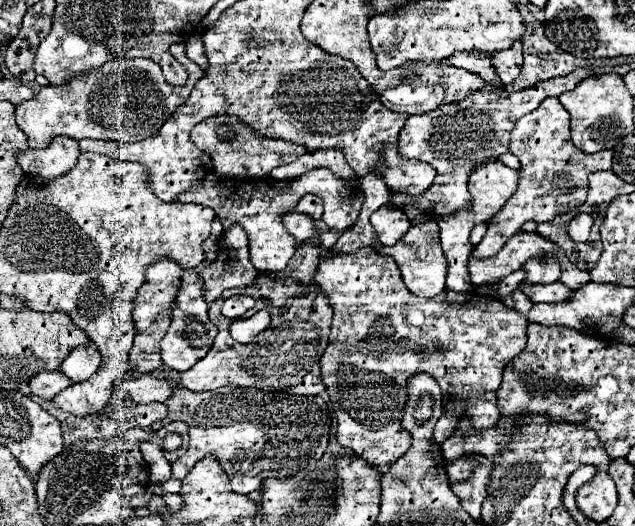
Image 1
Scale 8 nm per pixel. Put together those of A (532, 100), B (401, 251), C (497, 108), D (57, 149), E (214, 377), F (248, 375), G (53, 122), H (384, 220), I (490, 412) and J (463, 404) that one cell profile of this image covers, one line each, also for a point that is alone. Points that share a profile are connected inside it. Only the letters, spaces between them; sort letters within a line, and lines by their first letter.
A C
B
D
E F
G
H
I J

